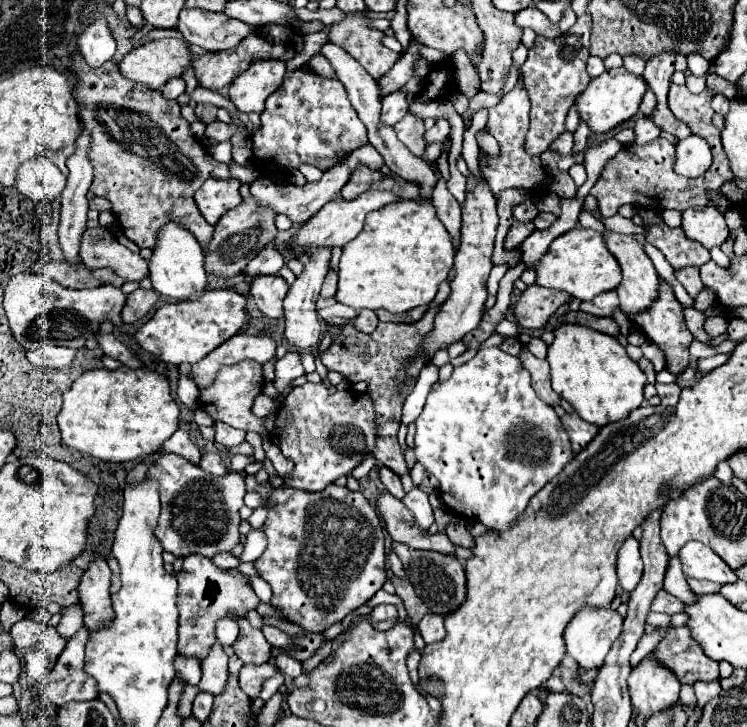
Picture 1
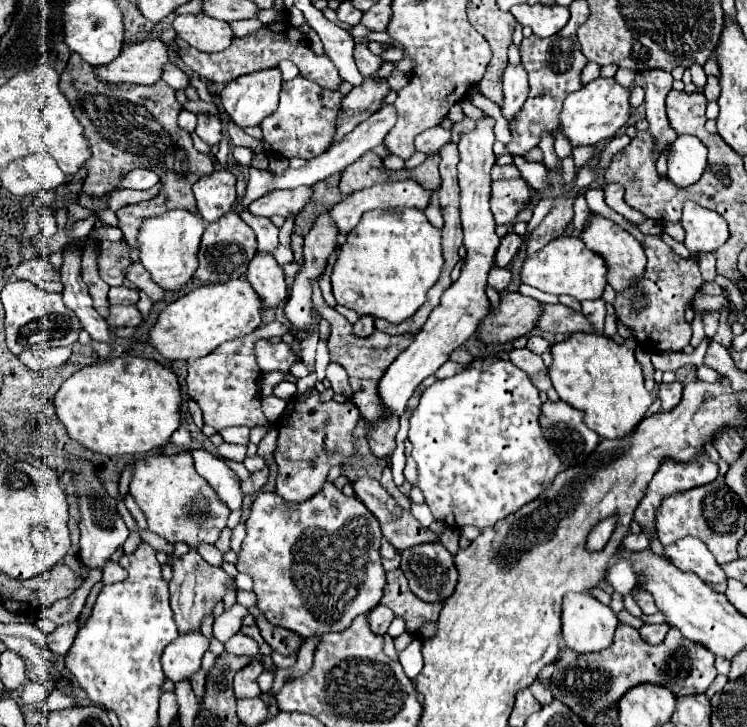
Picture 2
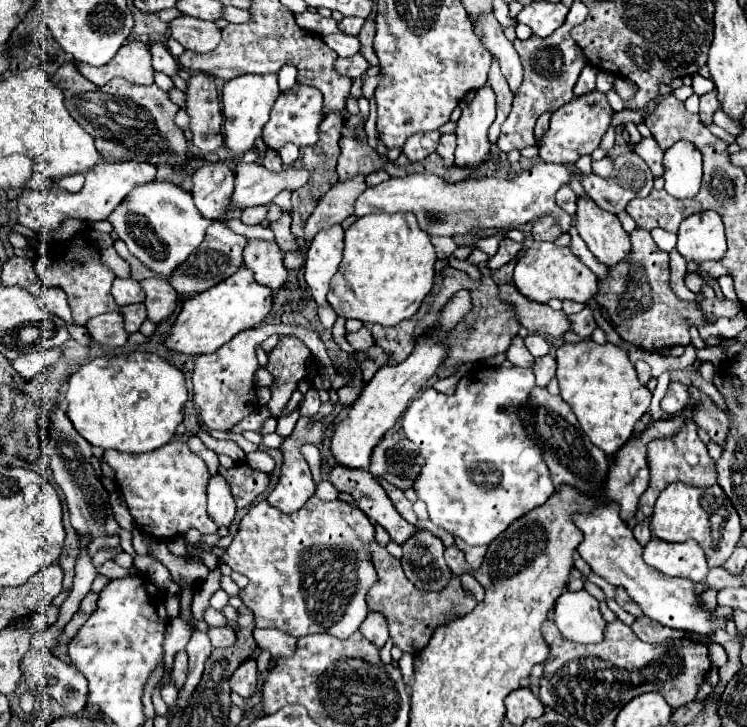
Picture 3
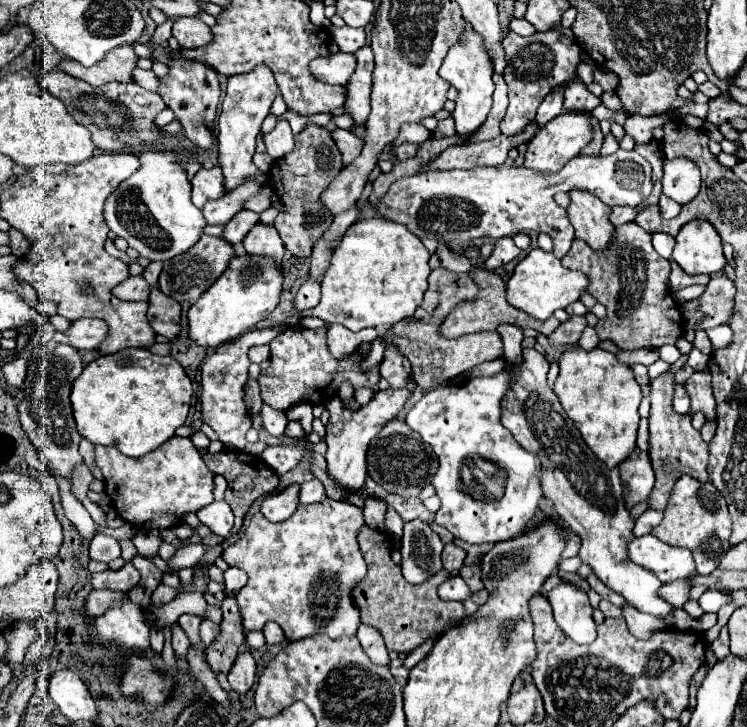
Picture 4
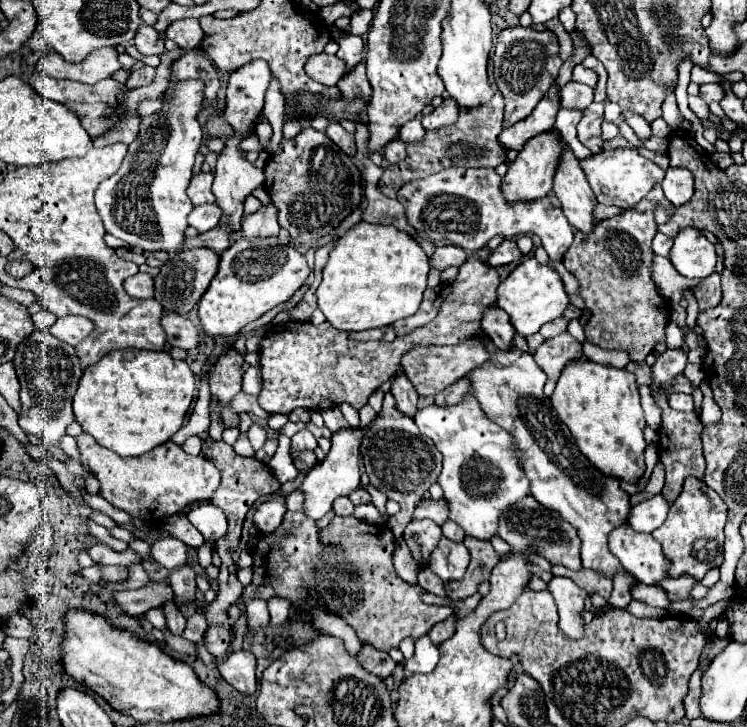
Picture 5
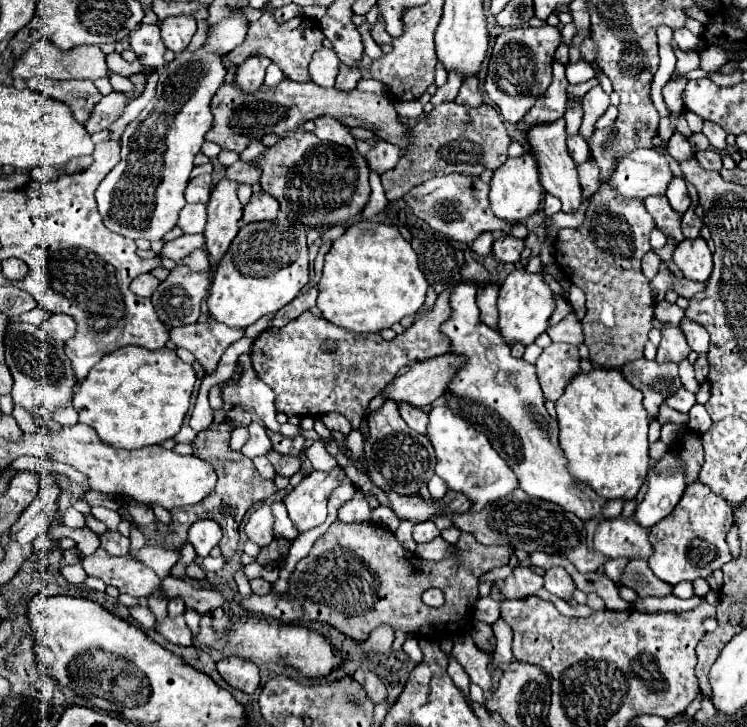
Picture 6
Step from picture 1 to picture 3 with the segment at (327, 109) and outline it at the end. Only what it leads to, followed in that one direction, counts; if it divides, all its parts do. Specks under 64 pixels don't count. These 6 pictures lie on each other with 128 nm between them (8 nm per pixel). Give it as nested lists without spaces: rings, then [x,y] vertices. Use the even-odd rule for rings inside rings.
[[[296,82],[292,88],[284,90],[278,96],[278,100],[274,104],[274,110],[270,114],[270,120],[264,126],[264,130],[262,130],[262,136],[264,136],[266,146],[272,148],[272,150],[280,150],[288,142],[296,144],[298,148],[312,146],[318,140],[318,126],[320,126],[322,120],[324,120],[324,98],[322,98],[322,92],[318,88],[308,86],[308,84]]]

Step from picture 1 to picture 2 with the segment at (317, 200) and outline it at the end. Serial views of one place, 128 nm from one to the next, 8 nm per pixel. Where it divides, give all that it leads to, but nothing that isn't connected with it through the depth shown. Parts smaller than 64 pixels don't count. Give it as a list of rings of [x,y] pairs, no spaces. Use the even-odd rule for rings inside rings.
[[[292,188],[292,190],[280,190],[280,192],[268,192],[254,200],[248,210],[256,216],[274,216],[280,214],[284,218],[298,216],[306,204],[312,198],[312,188]]]

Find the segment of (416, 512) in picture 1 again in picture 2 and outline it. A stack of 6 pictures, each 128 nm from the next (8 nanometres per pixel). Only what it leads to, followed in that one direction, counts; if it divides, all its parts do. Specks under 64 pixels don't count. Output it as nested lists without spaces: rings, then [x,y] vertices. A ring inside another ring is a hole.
[[[412,502],[410,512],[412,512],[412,516],[414,516],[422,526],[430,526],[430,524],[434,522],[434,516],[432,516],[432,512],[430,512],[430,508],[428,508],[426,504],[416,504],[416,502]]]

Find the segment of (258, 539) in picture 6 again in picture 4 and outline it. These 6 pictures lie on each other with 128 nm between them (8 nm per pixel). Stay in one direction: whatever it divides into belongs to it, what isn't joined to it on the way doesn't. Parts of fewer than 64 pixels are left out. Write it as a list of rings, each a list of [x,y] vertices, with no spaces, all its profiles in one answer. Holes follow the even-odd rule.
[[[290,484],[282,492],[266,496],[264,502],[260,504],[260,512],[272,522],[282,522],[288,516],[292,516],[292,512],[296,512],[300,504],[298,496],[300,496],[300,484]]]

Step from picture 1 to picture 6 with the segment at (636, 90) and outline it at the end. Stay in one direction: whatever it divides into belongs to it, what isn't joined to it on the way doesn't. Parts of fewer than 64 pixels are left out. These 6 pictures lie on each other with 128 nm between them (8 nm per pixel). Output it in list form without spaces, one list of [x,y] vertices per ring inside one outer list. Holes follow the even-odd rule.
[[[526,150],[518,158],[508,158],[496,172],[490,184],[490,206],[496,216],[504,220],[526,220],[542,200],[544,188],[540,184],[540,174],[538,174],[538,164],[536,164],[536,154],[532,150]]]

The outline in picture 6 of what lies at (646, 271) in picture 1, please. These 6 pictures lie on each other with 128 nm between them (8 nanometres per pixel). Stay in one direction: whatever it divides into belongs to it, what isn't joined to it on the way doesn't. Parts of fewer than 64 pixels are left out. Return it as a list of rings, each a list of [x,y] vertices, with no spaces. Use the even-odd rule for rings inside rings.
[[[556,120],[546,126],[536,126],[526,134],[532,150],[536,152],[538,158],[538,168],[540,168],[540,180],[542,186],[548,194],[560,198],[562,202],[562,212],[574,214],[578,206],[582,204],[582,186],[580,186],[580,176],[578,176],[578,166],[572,162],[568,148],[566,148],[566,128],[564,120]]]

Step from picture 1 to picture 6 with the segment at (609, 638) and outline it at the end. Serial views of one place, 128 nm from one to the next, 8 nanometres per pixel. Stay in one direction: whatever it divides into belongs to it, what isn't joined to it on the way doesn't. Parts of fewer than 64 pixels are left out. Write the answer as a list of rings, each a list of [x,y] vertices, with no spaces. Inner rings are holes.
[[[550,568],[550,570],[546,570],[546,574],[544,574],[544,588],[550,594],[562,598],[564,602],[570,602],[574,598],[574,590],[576,590],[572,578],[562,568]]]

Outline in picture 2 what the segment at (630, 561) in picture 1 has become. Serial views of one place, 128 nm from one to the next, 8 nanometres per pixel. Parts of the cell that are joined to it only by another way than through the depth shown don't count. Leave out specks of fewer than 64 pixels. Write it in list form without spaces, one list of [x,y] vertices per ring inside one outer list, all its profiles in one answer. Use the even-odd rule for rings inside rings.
[[[630,532],[630,534],[624,538],[622,546],[624,546],[624,550],[628,550],[628,552],[642,552],[644,548],[648,548],[648,538],[646,538],[644,532],[640,532],[640,534],[632,534],[632,532]],[[618,556],[610,566],[608,566],[608,574],[606,574],[608,582],[614,586],[614,590],[618,594],[630,594],[632,588],[638,584],[636,580],[636,572],[632,572],[632,562],[624,556]]]

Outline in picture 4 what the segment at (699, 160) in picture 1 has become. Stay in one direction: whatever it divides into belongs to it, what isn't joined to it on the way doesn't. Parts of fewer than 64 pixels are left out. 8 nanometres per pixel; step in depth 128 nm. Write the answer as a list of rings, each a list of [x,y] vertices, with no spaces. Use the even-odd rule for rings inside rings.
[[[688,158],[664,160],[662,192],[678,204],[688,204],[700,190],[700,170]]]

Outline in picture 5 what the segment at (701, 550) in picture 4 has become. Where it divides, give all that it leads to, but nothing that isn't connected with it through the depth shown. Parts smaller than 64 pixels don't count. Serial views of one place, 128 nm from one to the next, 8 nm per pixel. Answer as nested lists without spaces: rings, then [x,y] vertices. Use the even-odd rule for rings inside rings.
[[[688,476],[680,496],[670,506],[666,522],[652,532],[652,536],[662,544],[664,554],[672,560],[672,578],[690,574],[696,580],[702,580],[710,568],[722,564],[724,526],[728,516],[726,510],[726,502],[712,488],[708,488],[702,480]]]

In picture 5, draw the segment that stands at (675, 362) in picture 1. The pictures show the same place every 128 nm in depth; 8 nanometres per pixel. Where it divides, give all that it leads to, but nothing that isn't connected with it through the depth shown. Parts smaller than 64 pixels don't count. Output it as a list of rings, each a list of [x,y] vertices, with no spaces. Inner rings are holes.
[[[626,210],[620,216],[598,222],[592,234],[576,232],[572,246],[564,254],[562,264],[568,272],[576,276],[580,282],[580,296],[586,302],[586,308],[592,312],[584,332],[590,342],[606,350],[624,350],[630,354],[634,362],[642,362],[658,342],[666,340],[666,324],[670,322],[668,300],[660,296],[654,280],[652,280],[652,238],[656,234],[656,222],[652,212],[636,212]]]

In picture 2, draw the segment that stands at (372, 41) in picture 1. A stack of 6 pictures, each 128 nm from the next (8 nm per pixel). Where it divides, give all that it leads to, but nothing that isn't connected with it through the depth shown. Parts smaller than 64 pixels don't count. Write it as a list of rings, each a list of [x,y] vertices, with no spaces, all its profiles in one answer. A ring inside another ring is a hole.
[[[356,44],[354,46],[354,58],[356,58],[356,64],[358,64],[358,70],[364,78],[370,78],[372,74],[376,74],[380,68],[382,68],[382,58],[380,56],[374,56],[366,44]]]

